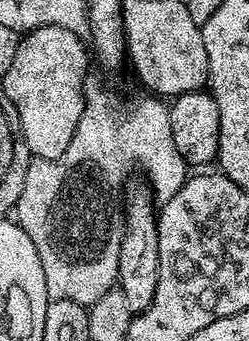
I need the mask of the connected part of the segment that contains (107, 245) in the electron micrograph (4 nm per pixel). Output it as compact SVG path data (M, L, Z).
M88 85L83 99L81 124L77 124L73 144L65 148L65 156L55 162L45 162L36 157L31 159L29 172L25 172L25 188L21 188L17 221L29 240L33 240L37 256L41 256L48 299L73 300L90 308L116 285L123 239L121 195L128 181L127 173L134 166L140 166L147 173L149 189L159 204L173 200L173 196L177 196L179 189L187 183L189 167L181 152L177 152L177 144L173 144L168 103L155 96L146 97L136 102L122 102L109 87Z

